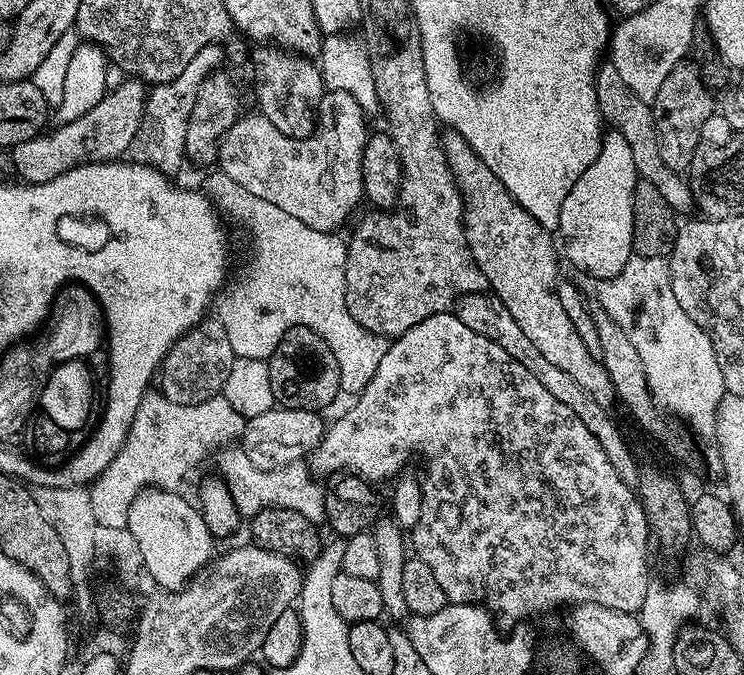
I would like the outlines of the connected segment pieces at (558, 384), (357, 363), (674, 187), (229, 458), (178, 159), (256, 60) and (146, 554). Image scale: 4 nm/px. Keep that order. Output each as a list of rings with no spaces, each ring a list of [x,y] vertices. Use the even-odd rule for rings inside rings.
[[[484,292],[461,296],[458,301],[458,315],[462,322],[466,322],[466,326],[470,326],[470,330],[474,330],[474,334],[482,334],[482,338],[490,338],[490,342],[502,346],[502,350],[506,350],[506,354],[510,354],[510,358],[514,358],[519,364],[526,366],[526,370],[530,370],[534,374],[534,378],[538,378],[538,382],[542,382],[542,386],[546,386],[546,390],[550,390],[550,394],[554,394],[554,398],[558,398],[558,402],[562,402],[562,406],[570,406],[570,410],[574,410],[574,414],[578,414],[578,418],[582,418],[582,424],[590,430],[590,434],[594,434],[594,438],[598,438],[598,446],[602,446],[606,458],[610,458],[610,464],[614,466],[614,470],[618,470],[618,478],[622,478],[622,482],[627,484],[639,485],[641,465],[636,465],[636,456],[632,453],[631,446],[624,441],[624,436],[620,433],[615,418],[611,416],[613,413],[609,409],[603,408],[598,402],[594,402],[594,398],[590,398],[590,394],[586,394],[586,390],[582,390],[582,386],[578,386],[578,382],[574,382],[574,378],[570,378],[570,374],[558,370],[558,366],[550,363],[534,347],[534,342],[530,342],[530,338],[526,338],[526,334],[522,334],[518,322],[514,322],[510,310],[506,310],[506,306],[502,306],[498,297]]]
[[[212,171],[202,185],[204,195],[225,221],[233,220],[248,235],[252,247],[248,265],[236,285],[225,287],[214,300],[215,315],[226,330],[226,338],[230,338],[230,350],[242,360],[267,360],[278,342],[282,342],[286,330],[309,328],[334,350],[340,367],[341,393],[359,394],[374,376],[374,370],[378,370],[386,344],[354,322],[346,310],[347,243],[340,241],[339,235],[298,222],[286,210],[238,186],[225,172]]]
[[[611,62],[601,63],[596,69],[596,97],[605,125],[611,131],[622,134],[622,138],[626,138],[626,146],[630,146],[630,154],[634,154],[637,177],[650,182],[650,186],[655,186],[658,194],[666,198],[673,212],[683,214],[683,212],[693,211],[692,189],[688,187],[687,179],[663,164],[656,133],[656,116],[652,112],[651,103],[638,98],[638,94],[634,94],[634,90],[630,90],[630,86],[626,86],[626,82],[618,78],[618,70],[614,70]]]
[[[238,446],[223,447],[216,455],[219,475],[231,491],[235,505],[243,517],[251,518],[270,508],[295,510],[312,524],[321,525],[326,520],[326,492],[320,486],[305,461],[288,463],[274,470],[254,466],[244,450]]]
[[[222,44],[204,46],[176,80],[156,84],[149,89],[145,99],[143,120],[125,152],[125,157],[131,163],[149,163],[167,176],[174,176],[174,173],[186,164],[186,133],[190,112],[194,110],[202,82],[224,66],[224,49]]]
[[[256,46],[252,52],[252,80],[256,83],[259,115],[295,140],[305,140],[316,130],[320,103],[326,91],[320,69],[311,59],[284,51],[279,46]]]
[[[146,487],[137,494],[130,506],[128,525],[134,542],[142,550],[146,570],[154,578],[157,589],[179,590],[213,559],[212,544],[214,537],[202,518],[195,503],[184,504],[176,490]]]

